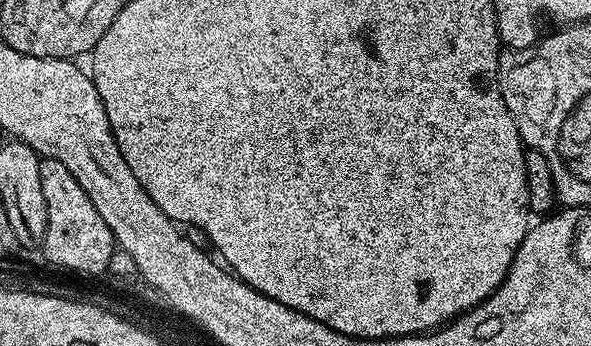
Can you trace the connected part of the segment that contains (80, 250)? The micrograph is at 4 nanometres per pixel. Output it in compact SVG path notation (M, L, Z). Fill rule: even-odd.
M41 158L41 183L43 184L43 200L47 200L47 232L43 243L43 251L57 266L65 270L74 270L77 274L105 274L109 268L109 261L115 249L113 233L107 224L103 224L103 216L95 212L95 204L87 200L87 192L79 188L75 176L59 164L59 160Z

